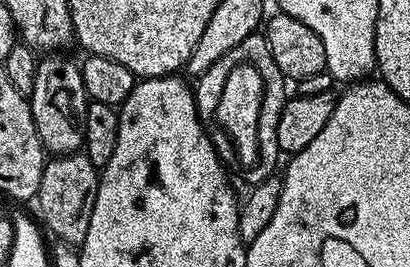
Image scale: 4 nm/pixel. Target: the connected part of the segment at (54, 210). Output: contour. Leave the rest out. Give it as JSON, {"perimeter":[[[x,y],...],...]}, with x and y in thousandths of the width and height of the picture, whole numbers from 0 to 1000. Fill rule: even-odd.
{"perimeter":[[[205,577],[129,584],[112,610],[105,667],[95,682],[95,712],[85,764],[100,775],[98,835],[139,880],[151,914],[195,921],[212,891],[212,846],[222,831],[222,787],[232,787],[232,727],[241,633],[224,618]]]}

